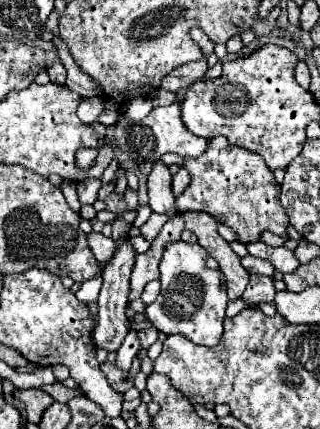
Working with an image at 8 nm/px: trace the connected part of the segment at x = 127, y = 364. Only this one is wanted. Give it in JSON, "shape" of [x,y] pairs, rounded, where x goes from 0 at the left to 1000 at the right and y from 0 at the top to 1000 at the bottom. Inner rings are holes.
{"shape":[[[403,772],[403,781],[391,786],[384,804],[366,818],[366,855],[384,860],[384,865],[403,865],[409,860],[409,846],[416,846],[416,832],[428,828],[434,814],[441,814],[441,800],[434,800],[428,776],[422,772]]]}

